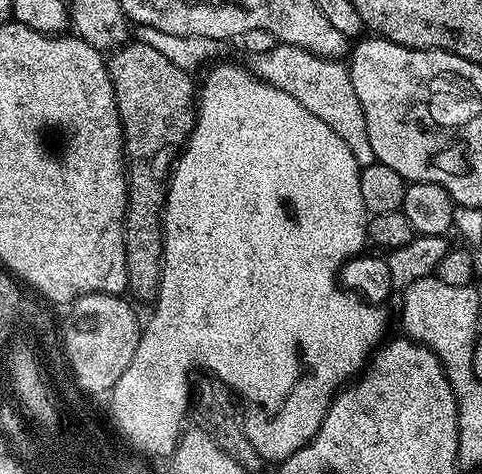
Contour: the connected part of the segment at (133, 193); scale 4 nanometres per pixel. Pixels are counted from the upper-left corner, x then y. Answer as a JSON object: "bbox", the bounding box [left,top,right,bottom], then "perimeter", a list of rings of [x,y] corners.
{"bbox":[108,40,196,302],"perimeter":[[[131,40],[108,57],[116,111],[122,124],[122,151],[126,159],[126,283],[129,292],[153,302],[162,274],[162,204],[166,201],[164,178],[196,120],[196,81],[172,59],[152,47]]]}

